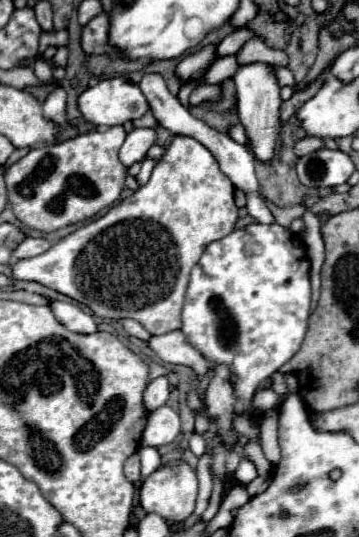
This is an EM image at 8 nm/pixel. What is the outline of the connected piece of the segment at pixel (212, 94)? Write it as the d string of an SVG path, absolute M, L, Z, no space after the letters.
M199 85L199 87L195 87L193 91L191 91L191 95L189 95L189 105L201 105L201 103L205 103L205 101L211 101L211 103L215 103L217 99L221 99L221 89L219 89L219 85Z

